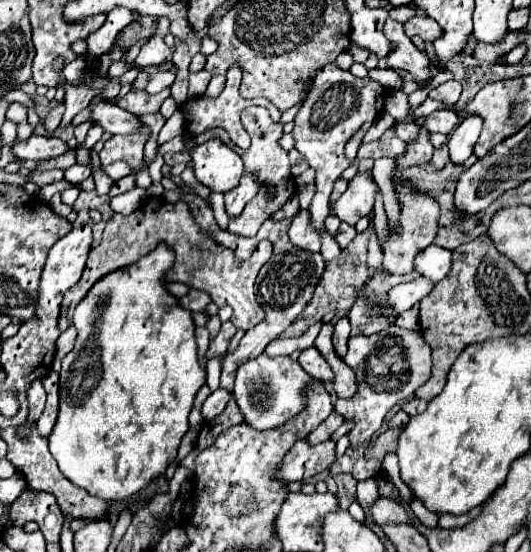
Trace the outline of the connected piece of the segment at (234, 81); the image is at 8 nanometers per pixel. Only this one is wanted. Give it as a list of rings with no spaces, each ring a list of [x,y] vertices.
[[[234,63],[228,73],[226,73],[226,85],[222,89],[222,93],[218,97],[206,97],[206,95],[200,95],[200,97],[192,97],[188,99],[184,105],[182,105],[182,115],[184,115],[184,121],[186,121],[186,131],[192,135],[192,137],[198,137],[202,135],[204,131],[208,129],[226,129],[228,135],[230,135],[230,141],[240,147],[240,149],[248,149],[250,143],[248,143],[248,133],[242,133],[242,125],[240,125],[240,111],[248,105],[260,105],[260,107],[266,107],[270,111],[270,117],[272,121],[280,121],[280,111],[266,99],[242,99],[240,97],[240,79],[242,79],[242,73],[240,73],[240,65]]]

